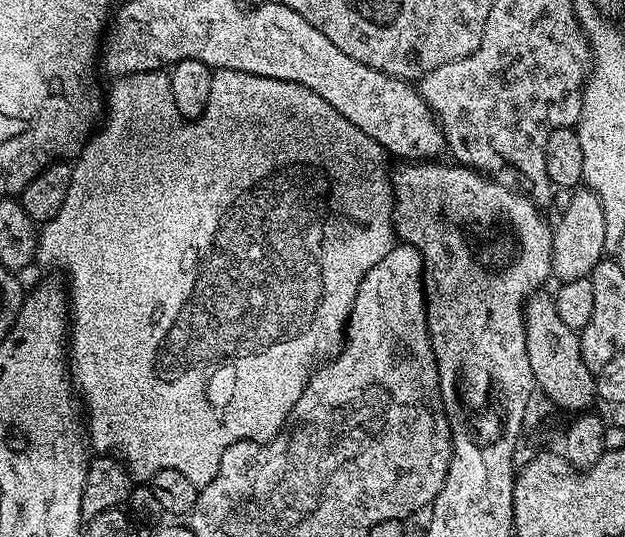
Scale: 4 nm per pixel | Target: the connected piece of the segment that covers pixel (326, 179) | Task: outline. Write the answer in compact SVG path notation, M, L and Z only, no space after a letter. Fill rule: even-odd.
M216 69L211 78L211 98L207 102L207 110L200 118L192 122L181 116L179 110L175 110L175 98L171 94L168 71L135 72L130 76L120 77L114 84L117 85L109 92L109 104L107 100L105 125L103 125L103 120L100 127L85 141L85 147L81 149L73 164L71 190L67 190L67 198L63 201L63 207L59 210L59 214L55 214L55 218L51 218L40 229L37 238L36 263L38 265L58 264L69 275L67 299L71 313L71 375L75 381L76 391L83 401L84 411L87 413L87 440L92 451L97 454L112 454L118 457L121 463L128 468L129 475L134 481L152 481L153 475L157 472L178 472L185 475L187 482L191 482L200 490L209 485L211 478L215 478L215 474L219 470L219 462L223 458L223 450L227 450L227 446L244 440L264 442L277 436L281 432L281 427L287 422L295 402L299 402L310 376L313 375L318 365L341 353L349 315L353 312L355 294L359 290L359 282L367 274L367 270L371 270L371 266L375 266L379 262L383 262L383 258L387 258L387 254L393 249L395 243L393 185L387 172L385 176L387 153L377 141L372 140L363 130L359 130L359 126L349 122L339 110L335 110L335 106L327 103L315 90L309 90L307 86L301 86L295 82L285 82L279 78L265 78L243 70Z

